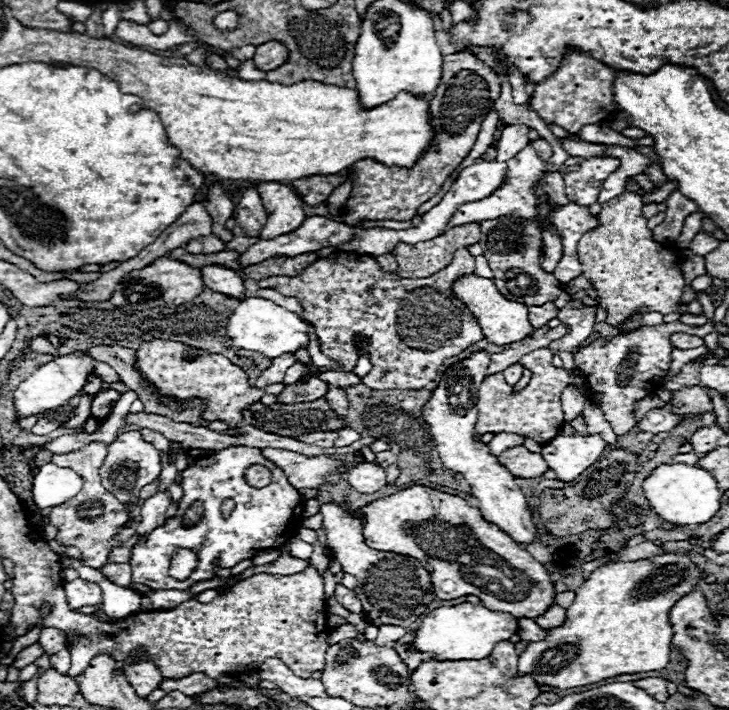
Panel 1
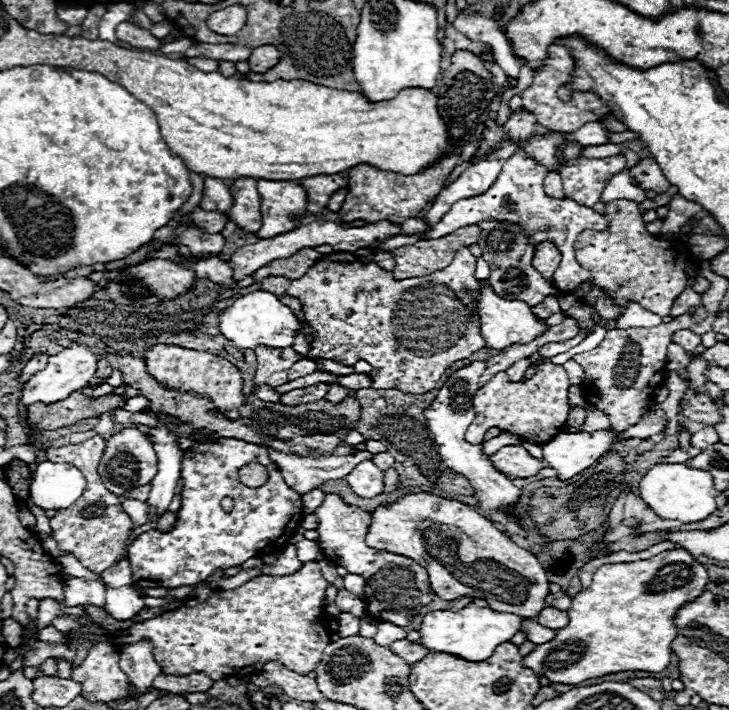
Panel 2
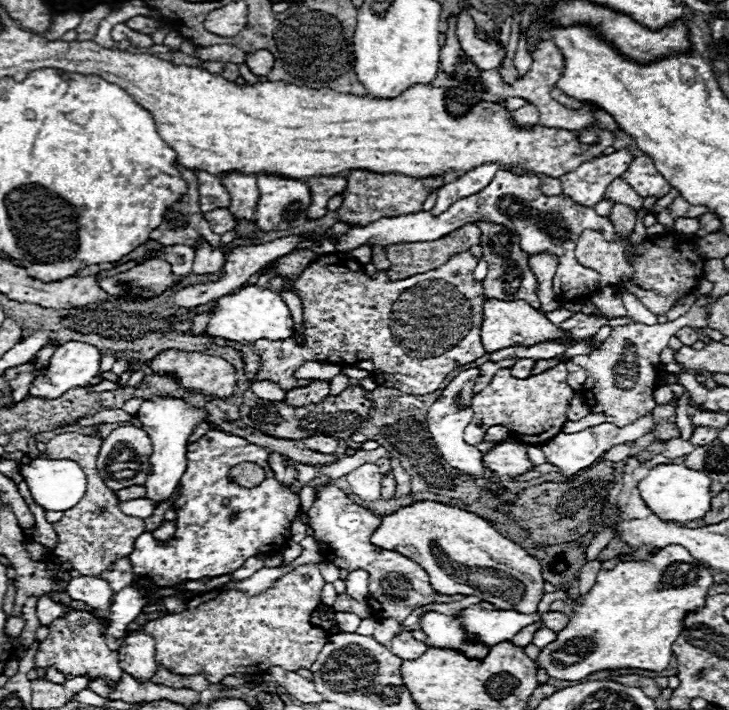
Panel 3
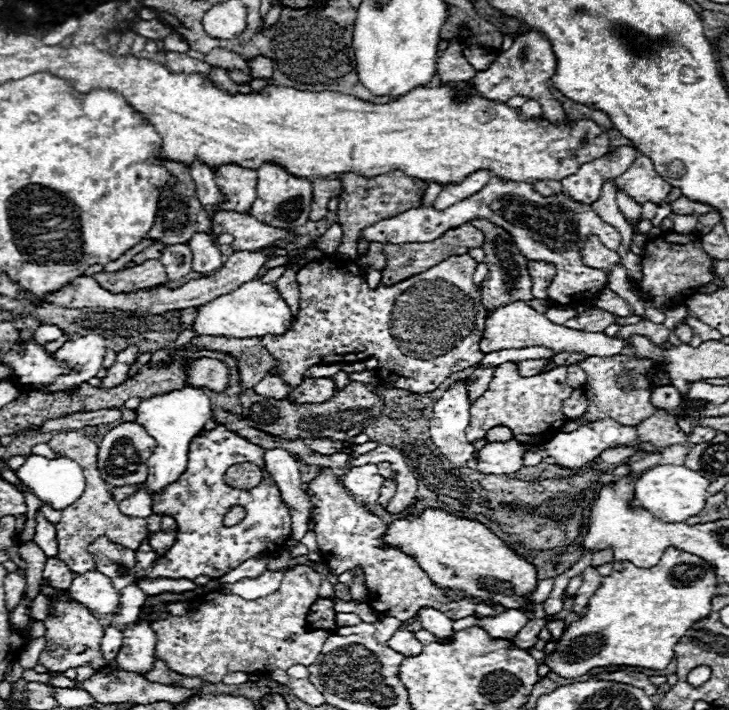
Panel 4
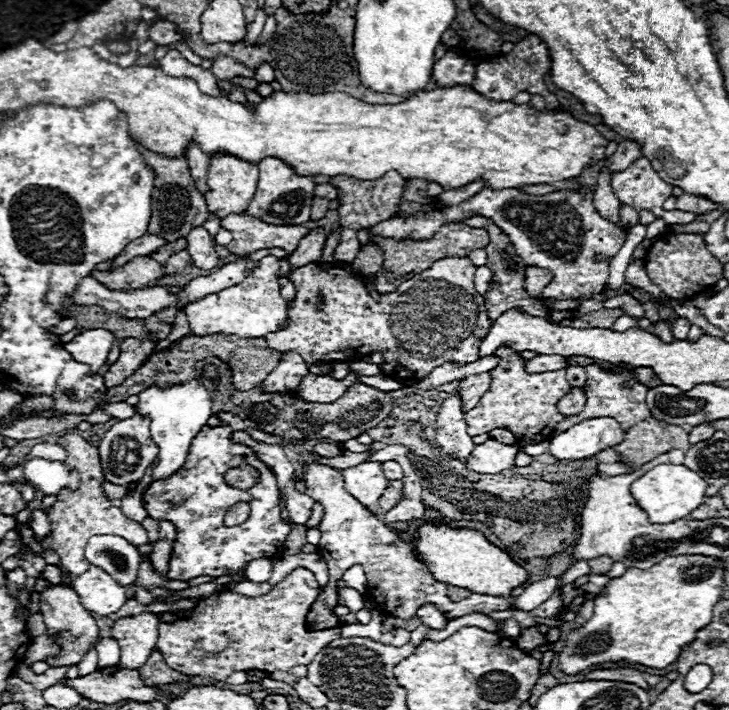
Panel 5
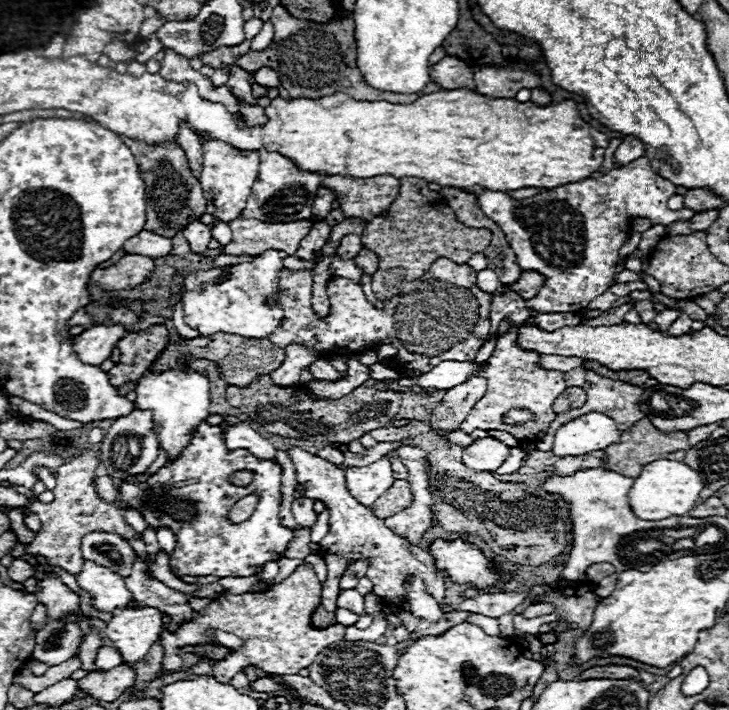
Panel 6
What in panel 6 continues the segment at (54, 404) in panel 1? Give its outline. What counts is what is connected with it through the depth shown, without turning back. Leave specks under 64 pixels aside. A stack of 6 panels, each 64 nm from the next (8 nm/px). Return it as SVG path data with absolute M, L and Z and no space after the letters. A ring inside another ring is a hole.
M118 324L114 326L92 326L76 336L76 354L84 364L100 366L104 360L110 358L116 342L126 334L126 330Z

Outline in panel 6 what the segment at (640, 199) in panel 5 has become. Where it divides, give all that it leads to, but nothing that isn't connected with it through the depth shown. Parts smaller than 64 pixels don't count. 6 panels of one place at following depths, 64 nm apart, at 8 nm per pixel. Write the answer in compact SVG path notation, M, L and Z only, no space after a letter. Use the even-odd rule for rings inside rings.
M638 158L630 162L628 166L614 168L602 178L586 178L576 184L558 186L554 190L546 190L542 194L536 194L532 198L516 200L508 192L490 192L484 190L478 196L478 204L484 210L484 214L494 220L502 232L506 234L508 244L512 246L518 264L522 270L538 270L548 280L540 288L540 292L528 300L528 306L536 312L550 314L550 312L578 312L590 304L596 296L604 294L612 286L614 276L614 264L618 260L618 250L628 238L630 232L630 218L646 216L652 220L652 224L672 224L672 222L686 222L694 216L692 210L670 210L666 206L668 198L676 194L676 186L670 184L666 178L658 176L650 160Z

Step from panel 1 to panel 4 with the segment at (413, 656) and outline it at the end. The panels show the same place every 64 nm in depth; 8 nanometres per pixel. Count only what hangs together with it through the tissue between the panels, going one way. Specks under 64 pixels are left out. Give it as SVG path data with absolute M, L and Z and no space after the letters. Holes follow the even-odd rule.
M398 630L392 640L394 642L388 642L388 644L392 644L394 650L404 652L404 656L416 656L418 650L420 650L420 642L414 642L416 638L408 630Z

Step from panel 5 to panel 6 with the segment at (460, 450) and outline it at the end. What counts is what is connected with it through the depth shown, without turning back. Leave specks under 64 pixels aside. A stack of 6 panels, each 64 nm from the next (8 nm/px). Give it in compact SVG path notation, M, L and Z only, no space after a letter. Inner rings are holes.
M456 428L452 432L446 432L444 438L452 444L452 446L460 446L460 448L468 448L472 444L472 438L462 430L462 428Z

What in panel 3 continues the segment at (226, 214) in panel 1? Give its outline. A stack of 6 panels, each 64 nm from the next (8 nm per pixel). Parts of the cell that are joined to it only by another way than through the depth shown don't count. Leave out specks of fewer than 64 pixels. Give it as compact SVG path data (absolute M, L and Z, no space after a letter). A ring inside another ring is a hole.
M194 172L200 180L200 210L216 210L216 208L228 208L230 196L224 188L222 180L208 174L208 172Z

